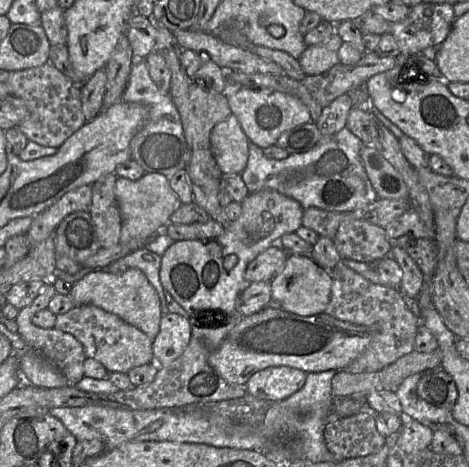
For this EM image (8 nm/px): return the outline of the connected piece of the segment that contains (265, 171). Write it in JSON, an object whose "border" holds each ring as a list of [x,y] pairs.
{"border":[[[347,127],[332,135],[322,135],[309,151],[290,154],[283,159],[267,158],[263,153],[263,148],[250,142],[247,164],[240,175],[249,193],[272,189],[298,201],[303,209],[317,207],[326,211],[351,212],[378,199],[360,158],[360,150],[363,145],[362,141]]]}

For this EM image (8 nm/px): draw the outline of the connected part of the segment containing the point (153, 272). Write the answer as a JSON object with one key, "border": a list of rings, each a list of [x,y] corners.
{"border":[[[142,247],[120,258],[118,261],[127,267],[140,269],[145,274],[159,296],[161,314],[167,314],[169,312],[167,300],[159,277],[161,256],[151,252],[146,247]]]}

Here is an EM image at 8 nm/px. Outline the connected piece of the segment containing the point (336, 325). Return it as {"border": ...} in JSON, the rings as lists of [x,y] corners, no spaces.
{"border":[[[267,306],[260,312],[241,318],[221,345],[208,357],[211,368],[226,382],[245,385],[257,371],[274,366],[288,366],[305,371],[322,372],[345,369],[364,352],[373,338],[373,331],[366,326],[339,320],[325,312],[312,316],[300,316],[279,306]]]}

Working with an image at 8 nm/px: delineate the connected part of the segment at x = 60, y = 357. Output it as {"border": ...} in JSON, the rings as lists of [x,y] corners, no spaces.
{"border":[[[47,283],[34,301],[19,310],[15,321],[18,325],[17,333],[26,344],[26,348],[39,353],[45,359],[50,361],[66,378],[70,385],[75,385],[83,376],[83,363],[87,358],[83,346],[71,334],[57,330],[56,328],[44,329],[35,326],[31,322],[33,315],[43,309],[46,309],[51,299],[57,294],[52,283]]]}

